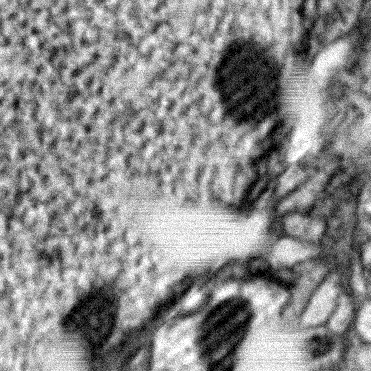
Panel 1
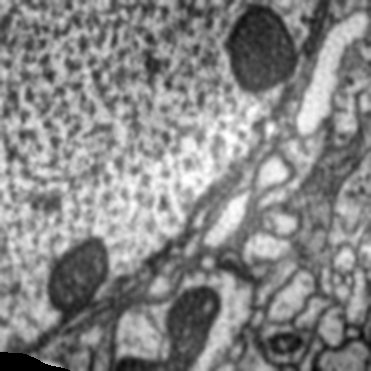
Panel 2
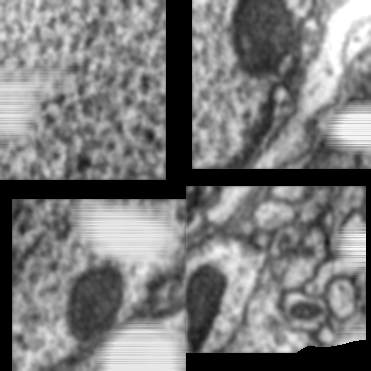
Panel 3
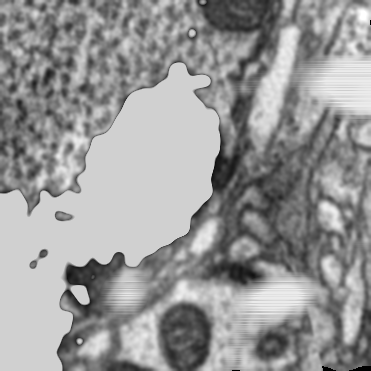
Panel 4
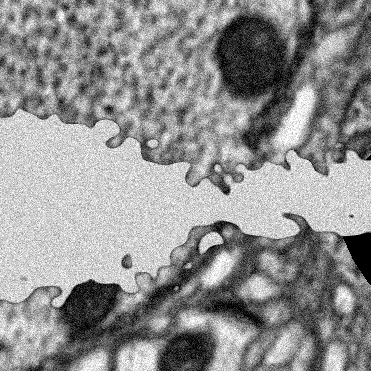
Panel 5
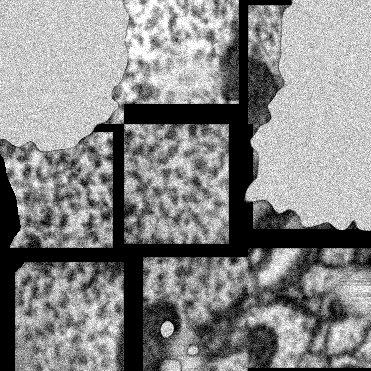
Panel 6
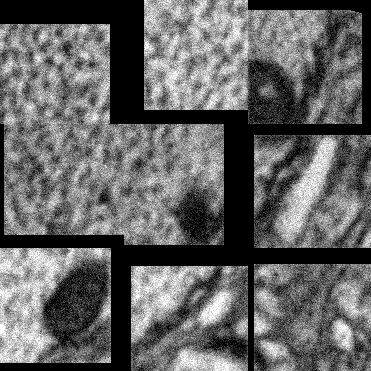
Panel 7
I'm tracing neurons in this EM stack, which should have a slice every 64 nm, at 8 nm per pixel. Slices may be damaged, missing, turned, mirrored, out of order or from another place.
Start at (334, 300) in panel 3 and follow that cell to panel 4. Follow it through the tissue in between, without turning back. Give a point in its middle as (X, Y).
(333, 268)

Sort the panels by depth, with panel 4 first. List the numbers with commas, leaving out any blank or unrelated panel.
4, 7, 5, 1, 2, 6, 3

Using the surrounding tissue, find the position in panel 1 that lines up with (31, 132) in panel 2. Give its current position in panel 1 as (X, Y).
(25, 192)

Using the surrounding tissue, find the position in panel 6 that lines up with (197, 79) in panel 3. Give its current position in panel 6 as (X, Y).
(217, 140)

